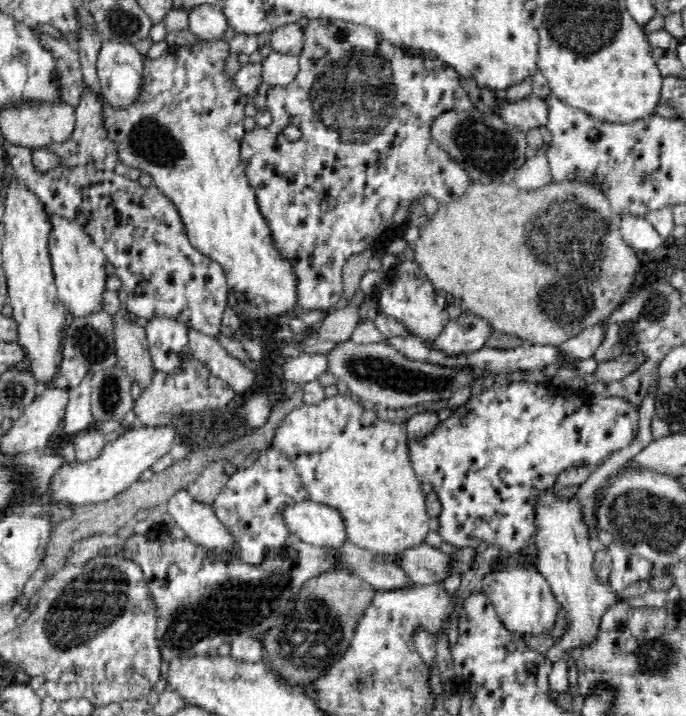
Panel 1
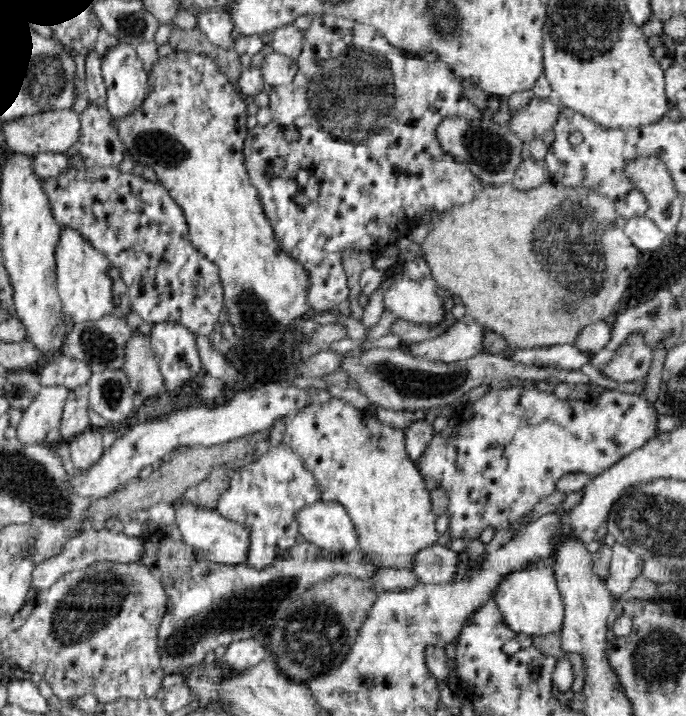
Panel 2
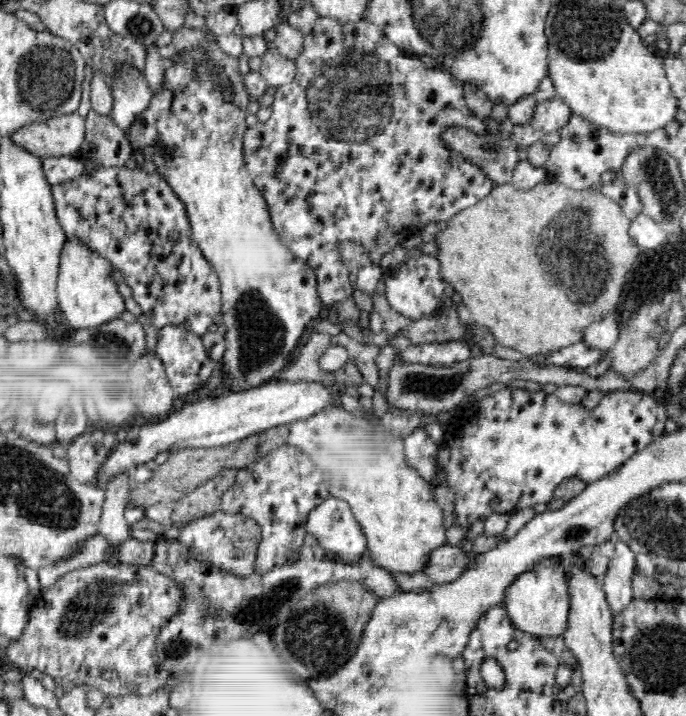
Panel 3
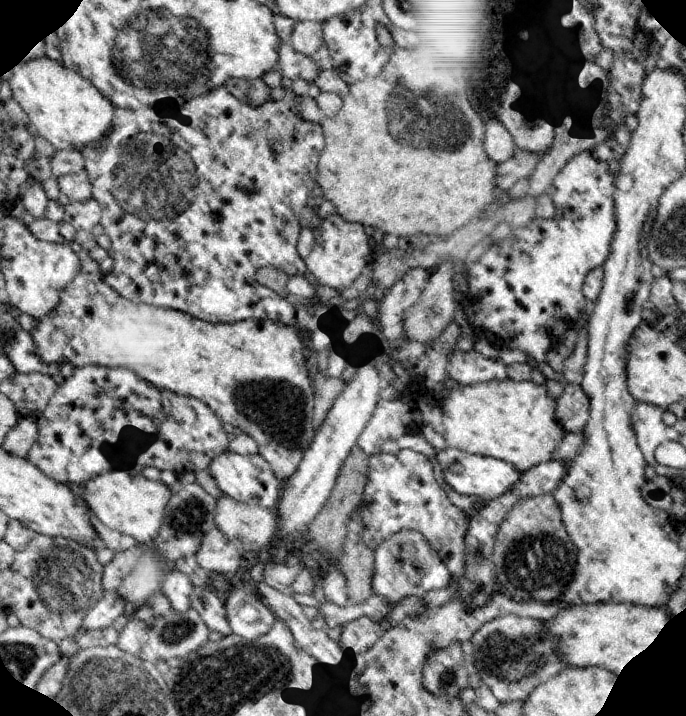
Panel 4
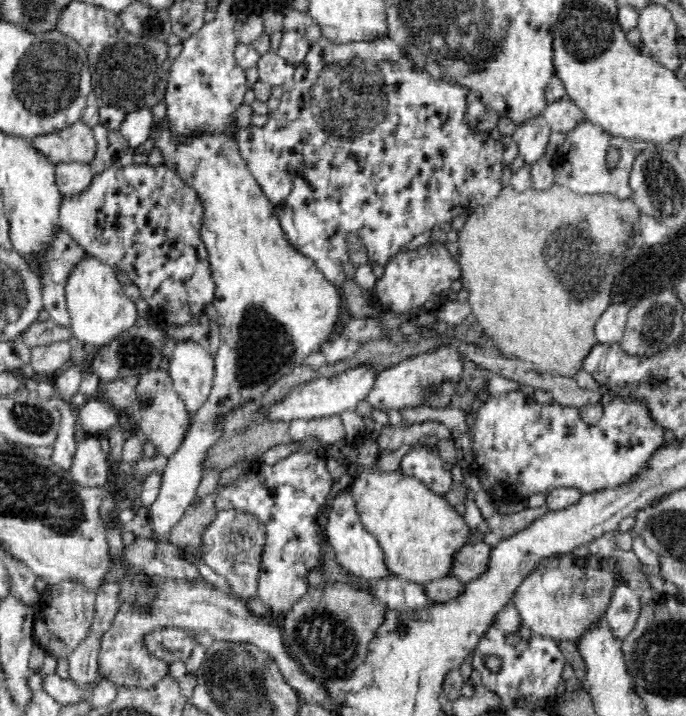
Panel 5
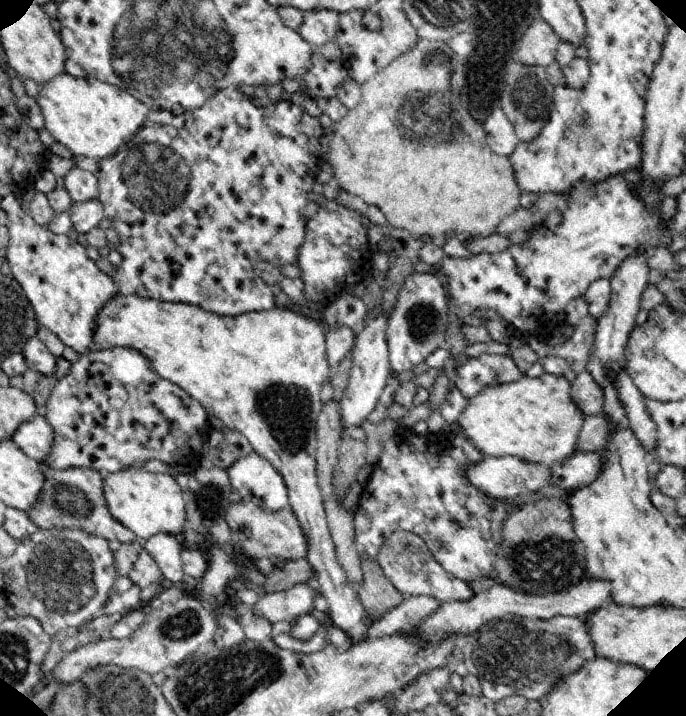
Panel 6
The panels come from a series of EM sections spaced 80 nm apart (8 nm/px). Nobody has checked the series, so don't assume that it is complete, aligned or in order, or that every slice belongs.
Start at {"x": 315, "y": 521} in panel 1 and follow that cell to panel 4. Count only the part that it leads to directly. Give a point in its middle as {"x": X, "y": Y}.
{"x": 488, "y": 478}

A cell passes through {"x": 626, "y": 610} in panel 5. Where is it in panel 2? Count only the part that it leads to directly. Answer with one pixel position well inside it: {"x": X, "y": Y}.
{"x": 625, "y": 566}

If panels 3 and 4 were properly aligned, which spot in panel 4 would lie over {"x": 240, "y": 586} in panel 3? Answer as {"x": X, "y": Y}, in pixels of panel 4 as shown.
{"x": 443, "y": 587}

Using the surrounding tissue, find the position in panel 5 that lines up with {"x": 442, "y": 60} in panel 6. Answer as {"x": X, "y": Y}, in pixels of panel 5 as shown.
{"x": 629, "y": 228}

